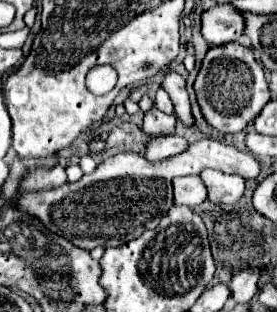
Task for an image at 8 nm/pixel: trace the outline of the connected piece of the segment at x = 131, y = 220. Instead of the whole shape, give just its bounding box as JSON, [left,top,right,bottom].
[16,139,260,249]

